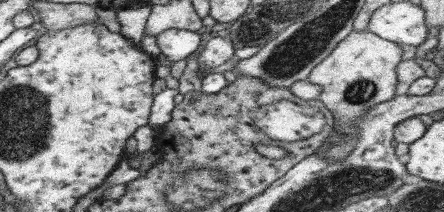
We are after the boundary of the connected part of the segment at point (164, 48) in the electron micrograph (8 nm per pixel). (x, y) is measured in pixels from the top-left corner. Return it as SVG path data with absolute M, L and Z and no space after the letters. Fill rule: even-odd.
M168 29L156 37L156 46L170 64L194 53L200 47L200 37L184 29Z

